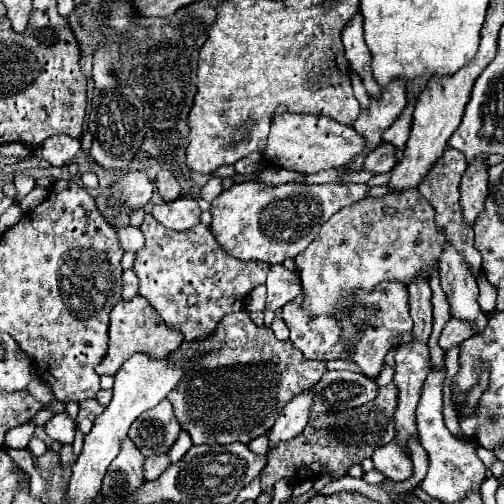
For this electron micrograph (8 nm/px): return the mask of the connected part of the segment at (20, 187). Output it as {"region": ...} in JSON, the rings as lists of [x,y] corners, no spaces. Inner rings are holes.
{"region":[[[16,175],[14,179],[14,185],[16,185],[16,191],[18,191],[18,201],[24,199],[32,189],[34,189],[34,179],[28,177],[28,175]]]}

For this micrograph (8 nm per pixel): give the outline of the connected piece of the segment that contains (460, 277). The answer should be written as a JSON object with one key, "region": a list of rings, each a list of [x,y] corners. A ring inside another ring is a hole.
{"region":[[[446,243],[438,267],[440,267],[440,287],[446,293],[452,317],[474,323],[476,331],[480,333],[486,327],[488,317],[484,315],[484,311],[480,311],[478,285],[470,267],[464,261],[464,255],[460,255],[460,251]]]}

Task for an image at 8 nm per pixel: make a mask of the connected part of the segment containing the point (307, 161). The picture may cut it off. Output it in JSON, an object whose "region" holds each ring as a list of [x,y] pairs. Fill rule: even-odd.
{"region":[[[274,115],[268,145],[262,151],[264,159],[274,167],[284,167],[302,173],[318,173],[322,169],[344,169],[356,155],[366,151],[366,139],[358,135],[352,127],[336,123],[334,119],[322,115]]]}

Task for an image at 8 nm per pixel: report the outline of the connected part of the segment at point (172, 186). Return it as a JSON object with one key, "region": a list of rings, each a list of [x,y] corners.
{"region":[[[160,171],[156,177],[156,189],[162,195],[162,199],[168,201],[176,201],[180,197],[180,185],[176,181],[176,177],[170,175],[170,171]]]}

